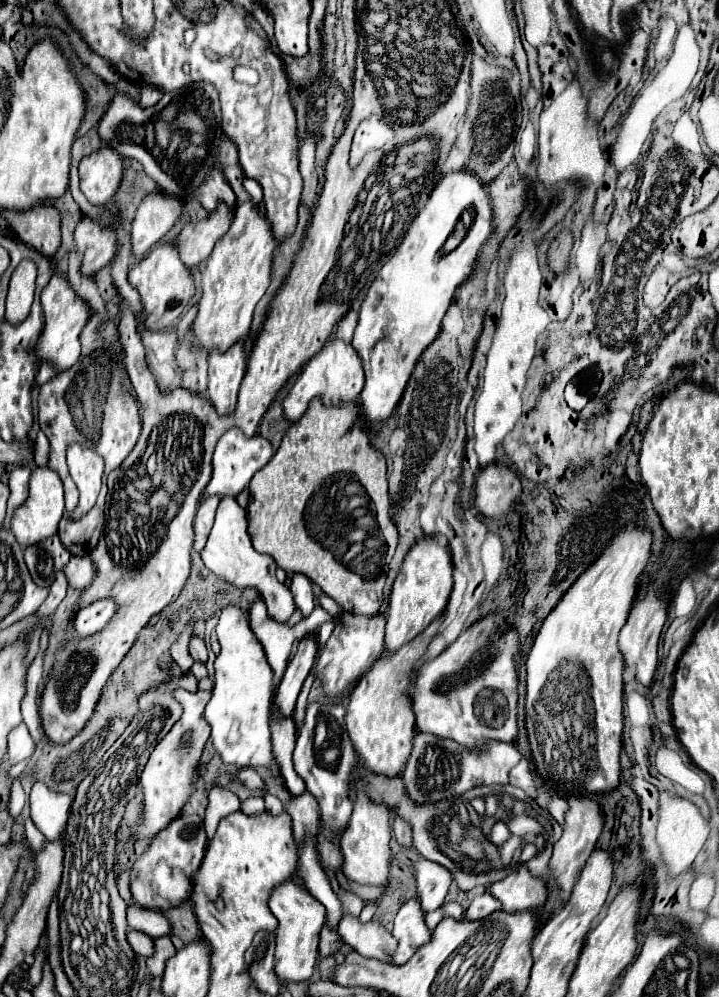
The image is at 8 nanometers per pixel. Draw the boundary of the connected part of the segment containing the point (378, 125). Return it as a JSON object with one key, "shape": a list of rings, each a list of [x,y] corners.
{"shape":[[[363,121],[361,127],[355,133],[353,139],[353,149],[351,149],[351,167],[357,167],[357,163],[361,161],[361,157],[365,157],[369,151],[381,149],[387,153],[387,141],[393,135],[393,131],[389,131],[389,127],[383,121]]]}

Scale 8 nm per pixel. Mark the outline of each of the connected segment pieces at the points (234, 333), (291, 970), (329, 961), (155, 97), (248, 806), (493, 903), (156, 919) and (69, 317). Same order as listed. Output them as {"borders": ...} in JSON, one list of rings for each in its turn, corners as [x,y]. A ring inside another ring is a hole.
{"borders":[[[[253,201],[237,205],[235,219],[225,239],[221,239],[213,249],[203,273],[203,297],[193,321],[193,333],[201,347],[207,351],[227,351],[233,343],[249,335],[255,305],[265,295],[271,281],[275,249],[277,239],[273,237],[269,219],[261,213],[261,209]]],[[[293,879],[277,885],[269,899],[269,909],[277,917],[277,949],[275,949],[275,971],[281,981],[307,981],[317,963],[319,931],[325,925],[325,907],[305,887],[297,887]]],[[[334,957],[320,958],[319,969],[322,980],[330,980],[337,963]]],[[[147,85],[145,87],[145,91],[141,91],[141,99],[139,99],[139,105],[157,105],[159,101],[161,101],[161,97],[163,97],[163,89],[159,89],[159,87],[153,87],[153,85]]],[[[250,797],[241,803],[241,811],[247,815],[253,813],[263,813],[265,811],[265,803],[263,797]]],[[[483,893],[481,897],[475,897],[473,903],[469,905],[467,913],[465,913],[465,919],[469,921],[477,921],[477,919],[485,919],[487,915],[491,915],[493,911],[501,911],[501,903],[489,895],[489,893]]],[[[137,905],[127,909],[127,923],[133,931],[141,931],[153,939],[161,937],[161,935],[169,935],[169,931],[171,931],[169,921],[159,911],[141,909]]],[[[55,273],[47,287],[41,291],[41,305],[43,305],[43,317],[45,317],[45,329],[37,343],[37,355],[41,361],[51,361],[55,369],[65,371],[79,359],[79,335],[89,321],[89,307],[81,303],[81,297],[71,289],[65,275]]]]}

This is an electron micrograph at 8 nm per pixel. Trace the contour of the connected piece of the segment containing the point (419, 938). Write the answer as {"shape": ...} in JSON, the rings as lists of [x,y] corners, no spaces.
{"shape":[[[411,899],[399,909],[395,917],[393,937],[399,943],[393,957],[395,965],[405,965],[415,955],[415,951],[431,939],[431,931],[425,927],[425,913],[419,899]]]}

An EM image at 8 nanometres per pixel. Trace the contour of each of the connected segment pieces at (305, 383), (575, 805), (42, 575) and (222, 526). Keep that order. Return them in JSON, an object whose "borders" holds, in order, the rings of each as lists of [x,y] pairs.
{"borders":[[[[331,339],[323,345],[323,349],[309,359],[309,363],[303,367],[301,375],[297,377],[297,383],[289,391],[289,395],[283,401],[285,407],[285,417],[289,421],[299,421],[301,415],[305,415],[309,401],[315,397],[321,397],[325,405],[335,405],[341,401],[355,401],[363,389],[363,363],[357,353],[357,349],[349,343],[343,343],[341,339]]],[[[567,797],[567,803],[569,803],[569,809],[567,809],[567,815],[565,815],[565,825],[563,825],[563,835],[561,839],[555,843],[553,847],[553,857],[549,861],[549,867],[553,871],[553,877],[549,881],[549,899],[545,903],[545,907],[541,909],[541,923],[545,923],[553,911],[561,909],[565,905],[565,901],[569,899],[571,895],[571,889],[573,889],[573,883],[577,879],[577,873],[581,871],[581,867],[585,865],[587,857],[591,855],[591,851],[595,849],[595,843],[603,831],[603,825],[605,825],[605,819],[603,819],[603,809],[597,801],[593,801],[591,797]]],[[[57,535],[25,549],[25,563],[39,587],[49,587],[55,575],[67,565],[69,557],[69,551],[59,543]]],[[[223,497],[219,507],[217,507],[217,515],[215,515],[215,525],[209,533],[207,545],[201,551],[201,559],[203,565],[207,569],[211,569],[219,579],[243,589],[243,587],[255,587],[261,595],[261,599],[267,605],[267,613],[271,619],[285,623],[291,613],[295,611],[295,603],[293,597],[289,593],[289,587],[279,583],[275,579],[275,561],[269,555],[261,555],[253,549],[251,545],[251,535],[247,529],[247,517],[245,517],[245,509],[237,505],[237,501],[233,497]]]]}

